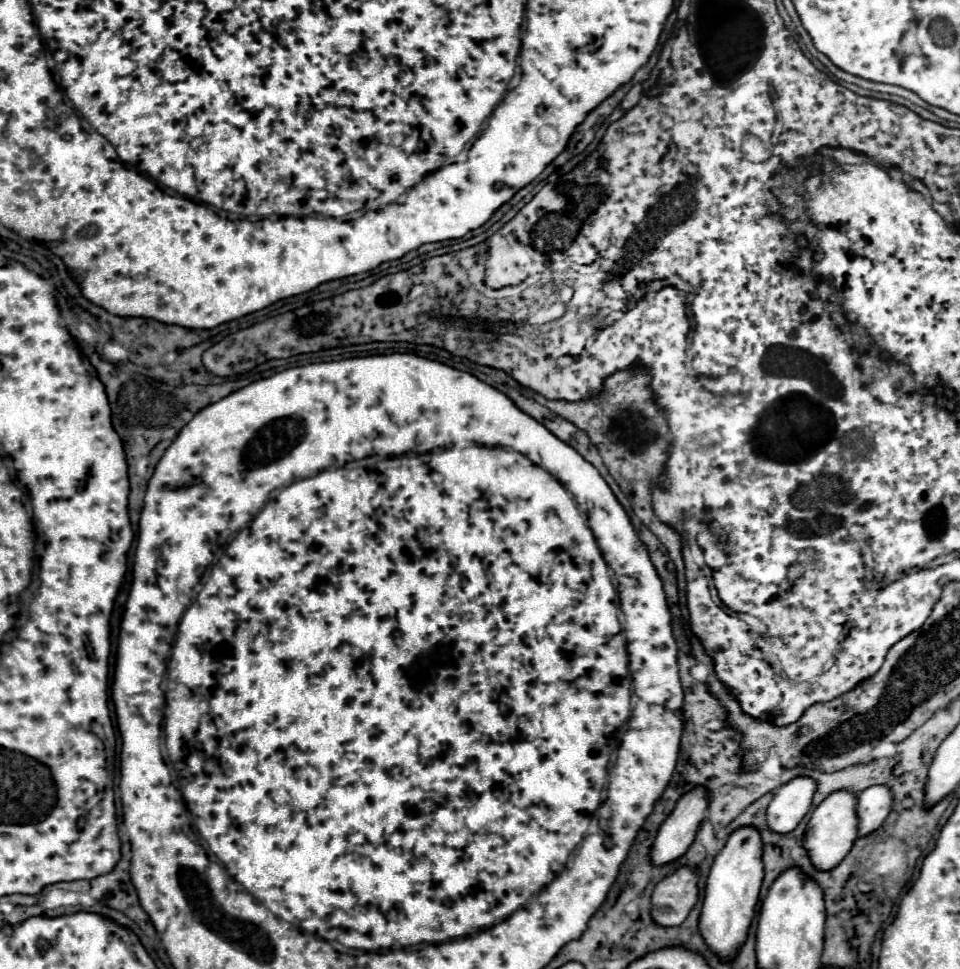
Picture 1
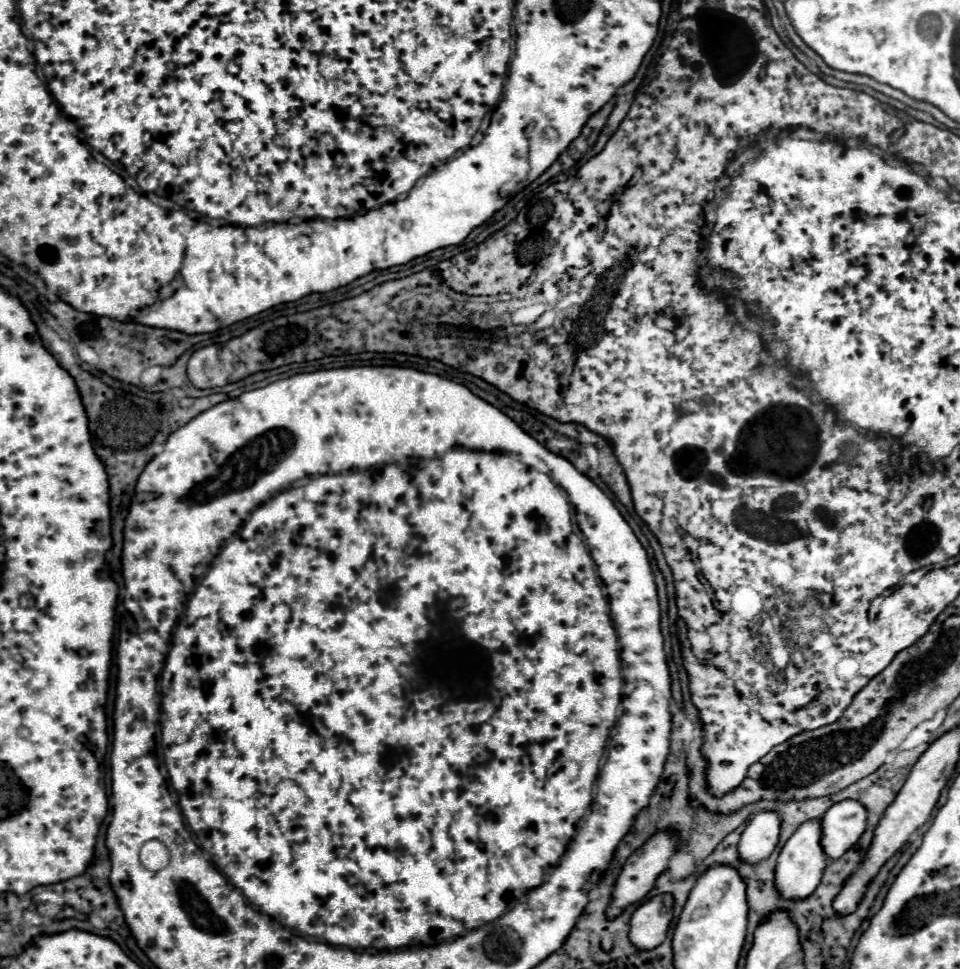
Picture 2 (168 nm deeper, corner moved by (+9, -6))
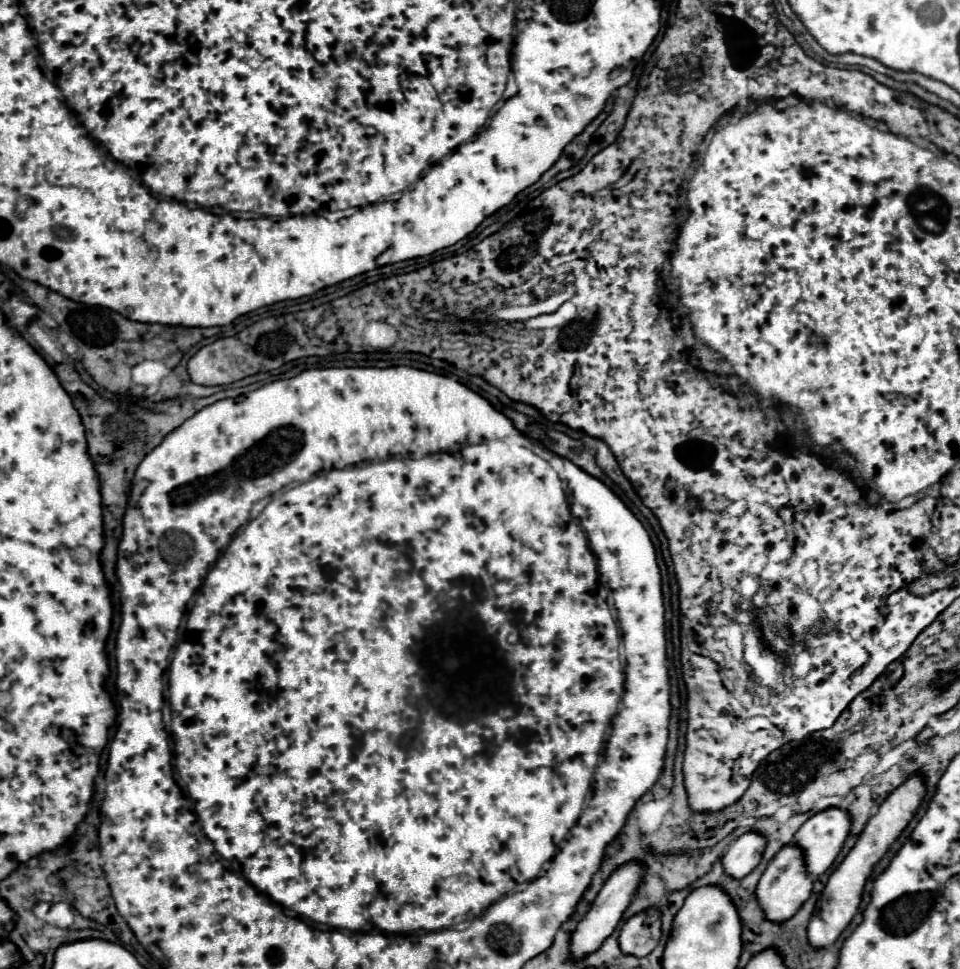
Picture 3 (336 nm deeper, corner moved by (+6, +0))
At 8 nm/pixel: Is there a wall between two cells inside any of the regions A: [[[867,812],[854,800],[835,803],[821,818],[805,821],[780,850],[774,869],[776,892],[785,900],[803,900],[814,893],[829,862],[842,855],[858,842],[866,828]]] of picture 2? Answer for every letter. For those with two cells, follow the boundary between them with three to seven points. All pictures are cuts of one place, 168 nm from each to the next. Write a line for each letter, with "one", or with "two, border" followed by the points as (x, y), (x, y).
A: two, border (819, 819), (820, 835), (818, 842), (828, 862)

